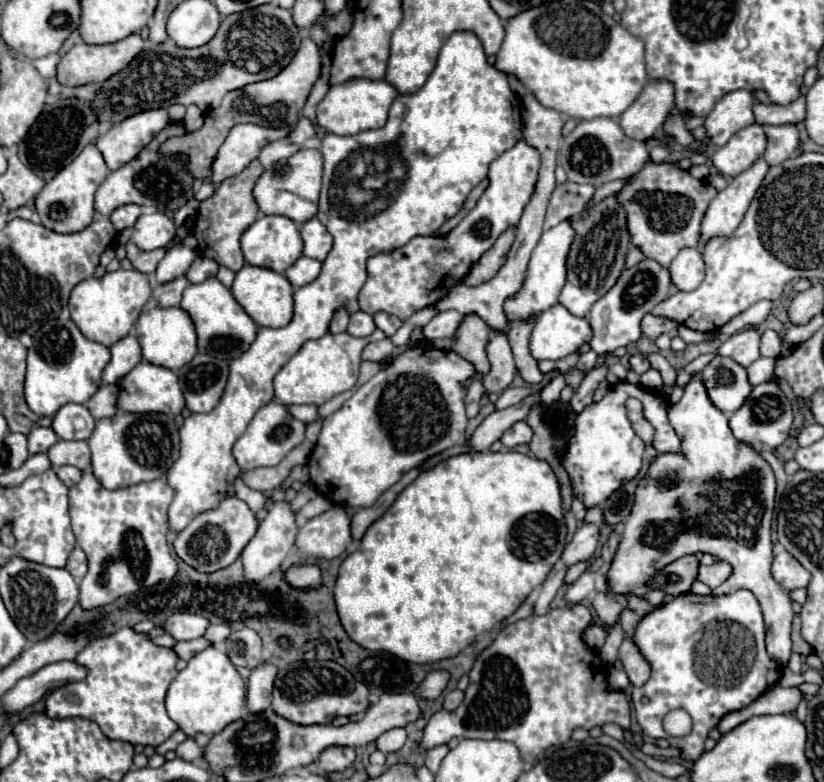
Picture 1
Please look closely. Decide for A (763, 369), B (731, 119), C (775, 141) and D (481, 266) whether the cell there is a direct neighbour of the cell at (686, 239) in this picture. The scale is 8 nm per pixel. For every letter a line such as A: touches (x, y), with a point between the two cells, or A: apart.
A: apart
B: apart
C: apart
D: apart

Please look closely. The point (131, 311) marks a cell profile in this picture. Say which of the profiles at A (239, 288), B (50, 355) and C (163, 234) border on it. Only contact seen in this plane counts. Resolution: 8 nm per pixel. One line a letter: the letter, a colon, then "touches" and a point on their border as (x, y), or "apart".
A: apart
B: touches (84, 334)
C: apart

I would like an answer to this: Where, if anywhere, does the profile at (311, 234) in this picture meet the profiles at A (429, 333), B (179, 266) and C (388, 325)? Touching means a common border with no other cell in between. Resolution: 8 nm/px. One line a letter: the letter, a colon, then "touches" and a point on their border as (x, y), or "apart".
A: apart
B: apart
C: apart

